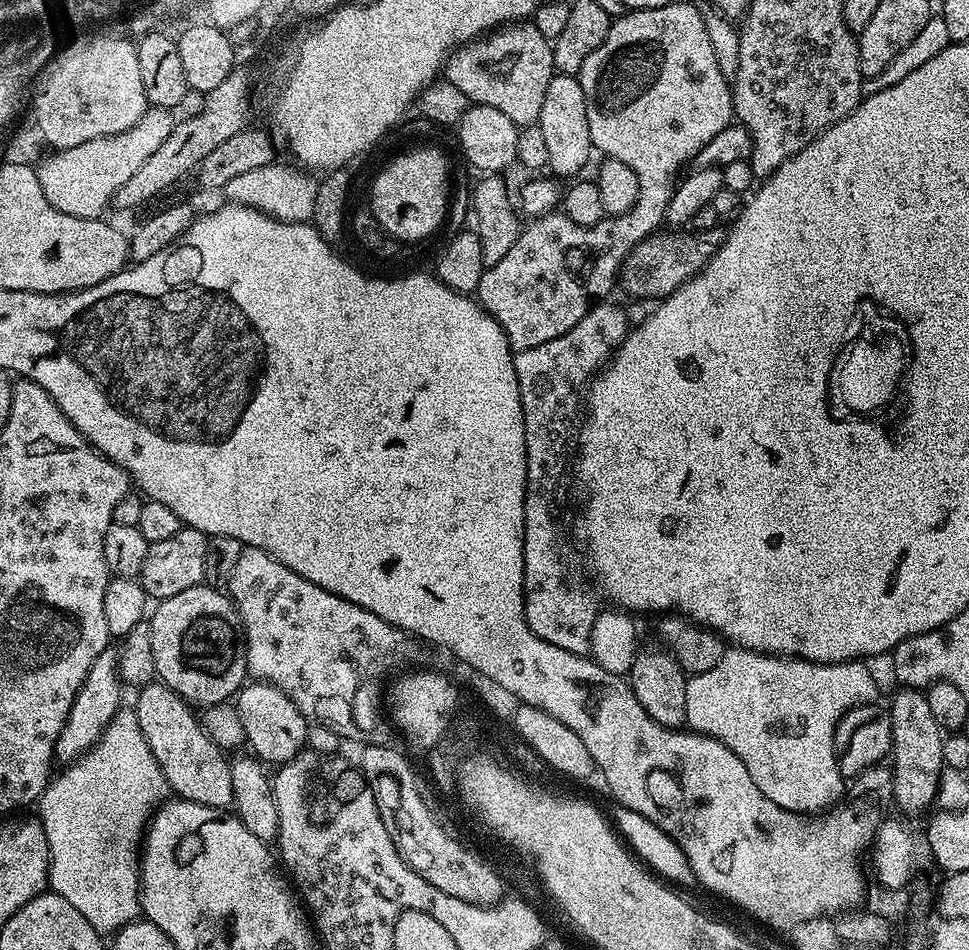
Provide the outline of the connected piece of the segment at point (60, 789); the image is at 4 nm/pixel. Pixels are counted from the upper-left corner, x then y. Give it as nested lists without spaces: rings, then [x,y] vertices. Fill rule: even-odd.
[[[132,710],[117,712],[97,743],[63,770],[65,772],[49,783],[38,801],[38,819],[44,826],[48,843],[48,883],[51,891],[66,898],[66,902],[70,902],[70,906],[74,906],[96,932],[115,934],[141,915],[142,841],[146,825],[169,795],[168,782]]]

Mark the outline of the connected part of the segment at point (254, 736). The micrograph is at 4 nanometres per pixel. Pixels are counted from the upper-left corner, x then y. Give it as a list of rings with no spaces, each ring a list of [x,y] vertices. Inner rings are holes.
[[[248,682],[236,693],[234,707],[242,722],[244,738],[249,748],[265,765],[289,764],[305,751],[309,721],[300,713],[298,706],[272,684]]]

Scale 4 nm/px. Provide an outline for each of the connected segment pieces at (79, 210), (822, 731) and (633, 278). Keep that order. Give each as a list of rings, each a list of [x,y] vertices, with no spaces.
[[[149,107],[142,118],[130,126],[130,130],[106,134],[106,138],[94,138],[91,142],[82,142],[82,146],[70,146],[48,154],[52,156],[46,157],[36,168],[38,182],[42,182],[42,194],[46,194],[46,198],[50,198],[50,206],[62,210],[62,214],[74,214],[74,218],[91,220],[103,217],[104,211],[109,211],[114,194],[118,194],[118,190],[142,167],[142,162],[146,162],[146,158],[150,158],[150,154],[154,154],[154,150],[158,150],[160,143],[168,137],[174,123],[172,116],[173,113],[167,108]]]
[[[729,647],[722,654],[722,662],[714,666],[711,670],[706,670],[697,676],[688,676],[686,686],[686,724],[691,731],[700,732],[703,736],[714,738],[718,742],[725,744],[738,758],[742,758],[742,763],[746,765],[746,770],[750,778],[754,778],[754,786],[770,798],[778,806],[782,806],[787,812],[798,812],[801,814],[816,814],[819,808],[827,809],[835,805],[841,799],[844,792],[845,777],[840,774],[840,764],[836,760],[836,727],[843,716],[851,708],[857,708],[863,704],[877,703],[878,693],[874,678],[866,670],[866,666],[860,660],[847,660],[841,664],[815,664],[809,660],[797,660],[795,658],[785,658],[782,656],[766,656],[763,652],[756,652],[753,648]]]
[[[717,226],[709,232],[697,234],[692,230],[657,230],[647,236],[624,260],[618,277],[619,287],[624,287],[628,296],[637,296],[644,300],[649,296],[652,302],[659,302],[674,290],[678,290],[690,278],[694,278],[714,258],[714,254],[722,246],[728,236],[728,228]]]

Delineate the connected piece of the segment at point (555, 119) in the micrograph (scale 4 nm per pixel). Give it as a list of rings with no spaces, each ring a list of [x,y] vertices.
[[[563,74],[553,75],[550,86],[546,86],[546,98],[542,102],[542,114],[538,121],[538,127],[546,138],[546,147],[550,150],[548,168],[556,171],[557,177],[572,176],[580,172],[588,164],[588,155],[593,155],[592,139],[590,138],[590,126],[586,122],[586,94],[582,94],[582,86],[576,76],[565,76]]]

